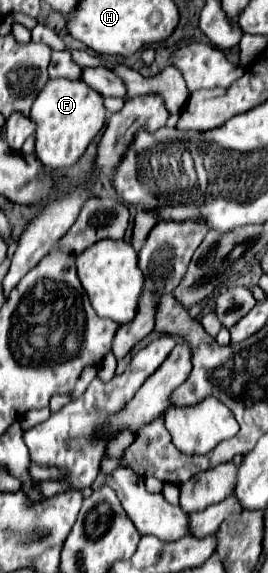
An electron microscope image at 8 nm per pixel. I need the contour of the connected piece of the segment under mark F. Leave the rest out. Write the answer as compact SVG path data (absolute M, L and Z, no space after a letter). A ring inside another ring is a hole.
M49 79L35 105L31 107L31 119L37 123L37 157L47 169L65 169L79 161L93 137L105 125L103 95L91 89L83 79Z

